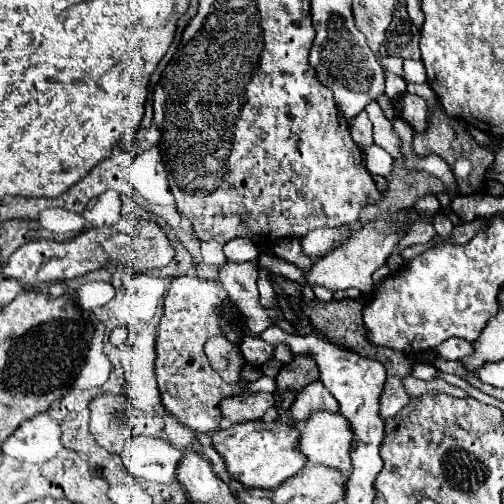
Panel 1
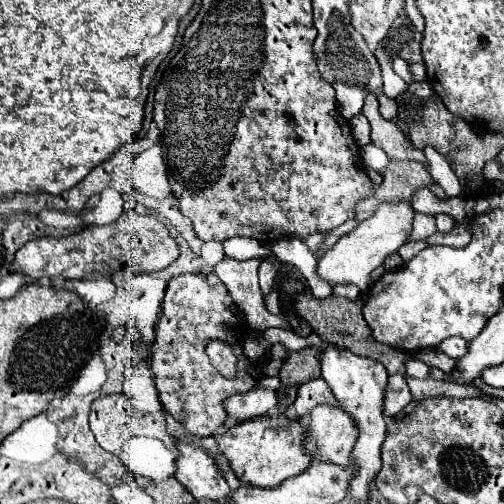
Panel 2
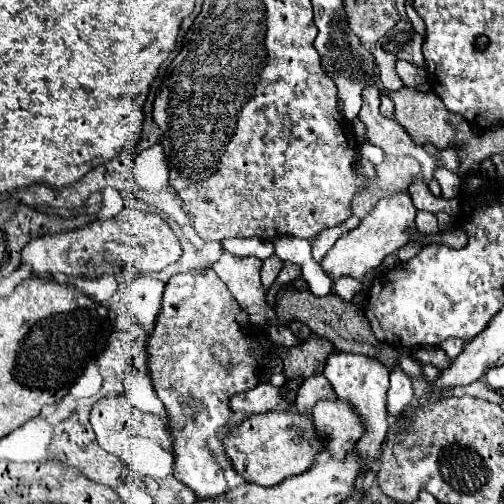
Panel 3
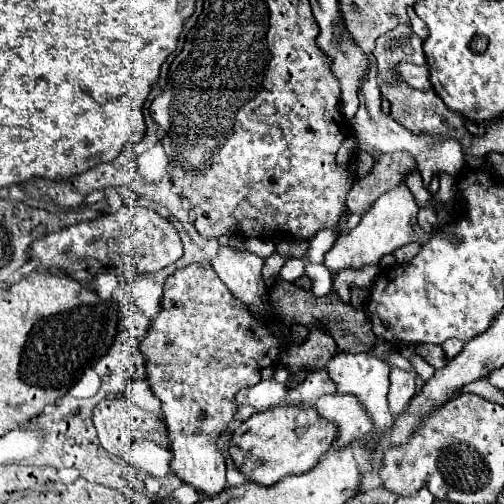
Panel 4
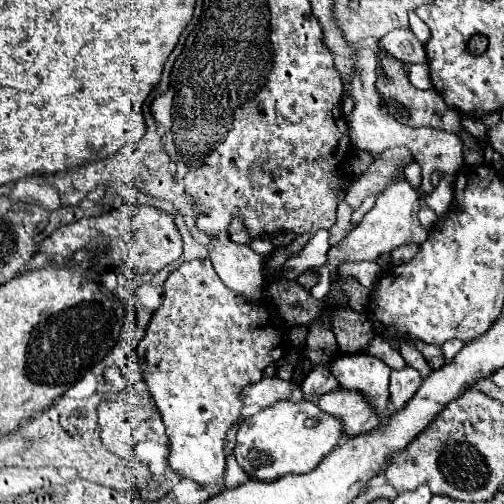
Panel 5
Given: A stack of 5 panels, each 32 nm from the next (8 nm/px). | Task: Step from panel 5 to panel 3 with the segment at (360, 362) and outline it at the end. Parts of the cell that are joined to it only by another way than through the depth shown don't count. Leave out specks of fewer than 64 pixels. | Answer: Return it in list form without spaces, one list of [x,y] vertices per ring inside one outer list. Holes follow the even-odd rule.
[[[332,350],[326,356],[324,362],[324,372],[326,380],[330,382],[330,386],[334,388],[336,396],[340,400],[346,400],[354,412],[360,416],[360,420],[364,422],[364,436],[356,442],[356,454],[360,456],[362,468],[364,472],[360,472],[358,480],[354,482],[354,496],[362,498],[364,496],[364,476],[368,472],[374,470],[376,466],[376,456],[380,456],[380,448],[382,442],[386,438],[388,432],[388,414],[386,414],[386,390],[388,390],[388,368],[384,368],[384,364],[380,364],[376,358],[370,356],[360,356],[360,354],[348,354],[348,352],[340,352],[340,350]]]

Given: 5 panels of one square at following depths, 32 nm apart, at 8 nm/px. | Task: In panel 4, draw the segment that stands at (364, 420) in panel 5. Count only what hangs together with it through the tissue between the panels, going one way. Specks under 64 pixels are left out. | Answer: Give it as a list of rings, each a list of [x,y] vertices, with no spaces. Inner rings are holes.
[[[322,396],[314,408],[320,418],[336,428],[336,442],[332,444],[332,450],[342,450],[354,440],[372,432],[372,422],[368,420],[366,412],[360,404],[356,404],[356,400],[350,400],[350,396]]]

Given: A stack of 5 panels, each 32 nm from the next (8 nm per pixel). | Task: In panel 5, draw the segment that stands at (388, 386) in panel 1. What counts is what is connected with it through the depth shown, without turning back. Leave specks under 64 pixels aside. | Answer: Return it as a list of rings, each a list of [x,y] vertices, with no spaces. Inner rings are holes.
[[[408,366],[404,370],[392,370],[390,404],[394,406],[394,412],[402,410],[418,388],[420,388],[420,374],[414,368]]]

